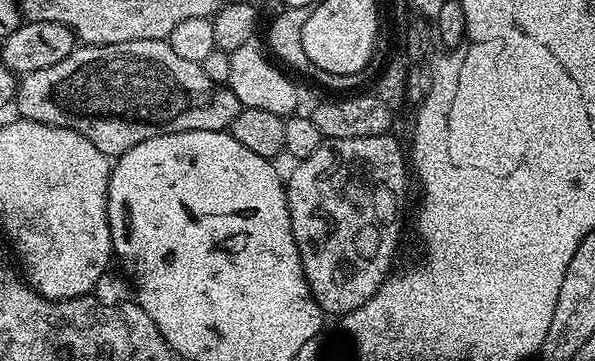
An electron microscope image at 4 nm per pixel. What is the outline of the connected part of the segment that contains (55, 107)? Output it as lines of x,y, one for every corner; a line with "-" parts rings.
165,39
156,41
124,41
120,45
75,46
64,61
56,61
48,69
33,71
21,76
16,87
17,114
37,123
53,127
69,127
88,137
100,153
108,157
124,154
132,145
168,133
185,131
224,131
238,115
240,104
229,86
208,81
201,63
184,61
172,53

